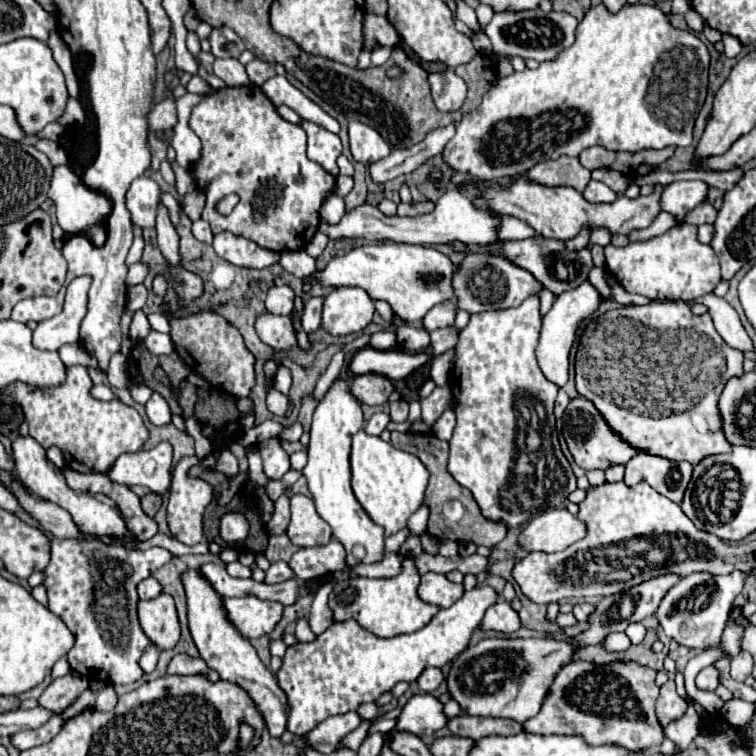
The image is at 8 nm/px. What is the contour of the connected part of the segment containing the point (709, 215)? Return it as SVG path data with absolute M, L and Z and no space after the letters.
M702 203L698 205L688 217L686 217L688 223L694 223L694 225L702 225L702 223L714 223L716 221L716 209L710 205L710 203Z

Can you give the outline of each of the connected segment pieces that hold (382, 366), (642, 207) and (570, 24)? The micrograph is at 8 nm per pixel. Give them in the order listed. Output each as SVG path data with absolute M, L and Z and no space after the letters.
M364 347L354 355L348 369L352 375L378 373L392 381L398 381L398 379L404 379L408 373L412 373L416 367L424 365L428 359L430 359L430 355L426 355L426 353L410 355L400 349L378 351L372 347Z
M518 175L516 183L508 189L500 189L500 181L484 181L484 187L486 187L486 199L492 205L492 209L526 221L538 235L542 233L544 237L562 239L562 241L576 237L576 233L580 233L584 225L588 225L590 231L608 229L610 235L630 235L632 229L644 229L660 215L662 211L660 193L664 191L664 185L656 185L654 191L646 197L630 199L621 195L610 205L608 203L592 205L572 187L544 187L526 181L522 175Z
M530 9L520 13L496 13L486 27L486 35L492 41L494 53L504 55L508 59L522 57L522 59L536 59L538 63L542 63L542 61L554 61L562 49L574 43L576 25L578 19L572 17L570 13L564 11L544 13L542 9Z

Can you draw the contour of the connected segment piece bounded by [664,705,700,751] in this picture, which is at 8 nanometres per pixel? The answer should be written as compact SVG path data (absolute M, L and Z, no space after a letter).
M688 707L688 713L684 713L684 717L680 717L680 721L672 721L672 725L664 727L664 733L668 739L672 739L676 743L676 751L686 749L690 743L694 741L696 733L700 733L700 717L694 711L694 707Z

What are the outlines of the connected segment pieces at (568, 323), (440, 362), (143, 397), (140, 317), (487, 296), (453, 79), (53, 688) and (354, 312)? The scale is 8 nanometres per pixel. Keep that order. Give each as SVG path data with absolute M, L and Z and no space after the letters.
M584 281L576 289L570 289L570 291L564 291L562 295L558 295L554 307L544 317L540 343L536 347L536 357L538 357L538 365L540 365L542 373L546 375L546 379L556 383L558 387L562 387L568 381L568 367L570 367L568 357L570 357L572 343L576 339L576 331L586 317L590 317L594 311L598 311L600 303L602 303L602 295L598 293L598 289L590 281Z
M448 349L446 353L442 353L440 357L436 357L436 359L432 361L430 375L432 375L432 379L436 381L436 385L446 385L446 383L448 383L452 365L454 365L454 349Z
M132 385L130 387L130 393L132 393L132 399L136 401L136 403L146 403L148 401L148 397L152 395L152 389L148 389L146 385Z
M136 311L134 319L132 319L132 325L130 325L132 343L142 343L150 331L152 331L152 327L150 327L144 311Z
M484 251L468 253L464 261L458 265L458 271L454 277L454 291L458 297L458 307L468 313L510 309L510 307L520 305L524 299L538 295L540 289L542 285L532 277L532 273L516 267L504 257L494 257Z
M452 69L444 73L428 73L428 83L436 109L452 113L462 107L466 99L466 83Z
M68 673L60 679L54 679L46 691L40 695L38 705L50 709L50 711L62 711L66 709L84 689L88 689L88 679L80 677L78 673Z
M344 287L334 289L324 299L324 311L322 311L322 327L330 335L348 335L348 333L360 333L374 315L374 303L364 293L364 289L356 287Z

